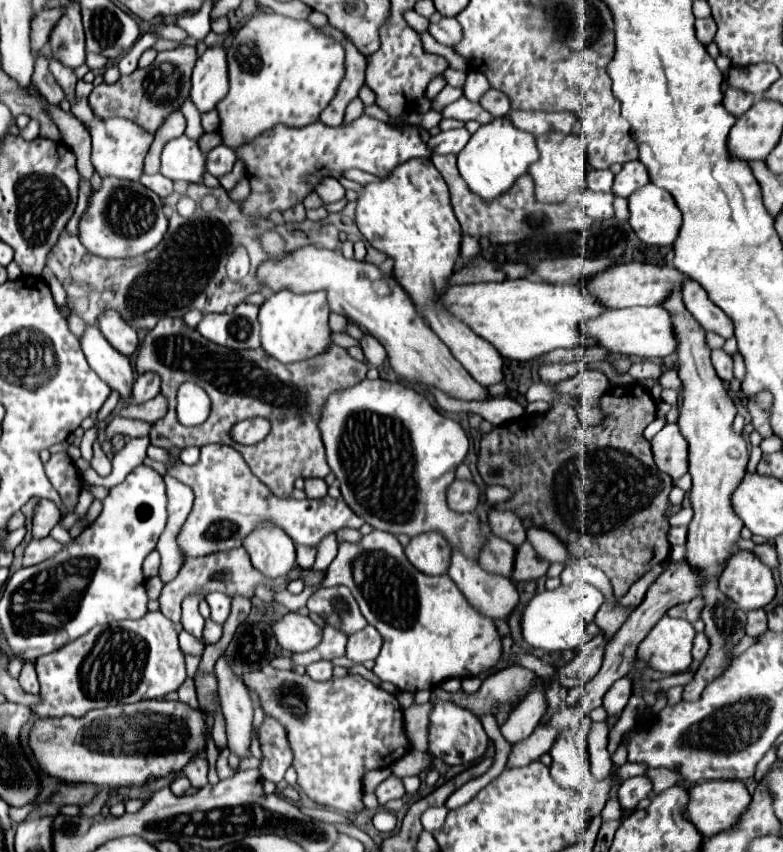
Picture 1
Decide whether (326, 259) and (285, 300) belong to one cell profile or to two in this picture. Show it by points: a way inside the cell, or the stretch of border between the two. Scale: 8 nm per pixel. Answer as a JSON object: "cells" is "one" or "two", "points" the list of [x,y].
{"cells":"two","points":[[269,292],[275,293],[281,290],[291,290],[295,294],[306,294],[325,291],[327,292],[330,313]]}

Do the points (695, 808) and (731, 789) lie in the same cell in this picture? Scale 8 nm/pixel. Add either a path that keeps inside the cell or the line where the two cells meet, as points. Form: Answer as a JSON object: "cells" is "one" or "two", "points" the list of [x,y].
{"cells":"one","points":[[719,794]]}

